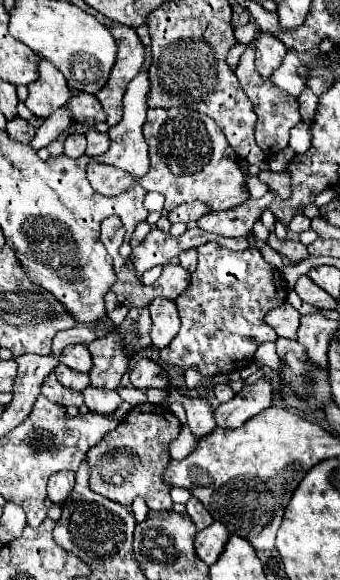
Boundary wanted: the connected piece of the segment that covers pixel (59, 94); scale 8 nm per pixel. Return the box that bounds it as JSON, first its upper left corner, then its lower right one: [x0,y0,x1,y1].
[24,60,72,118]

